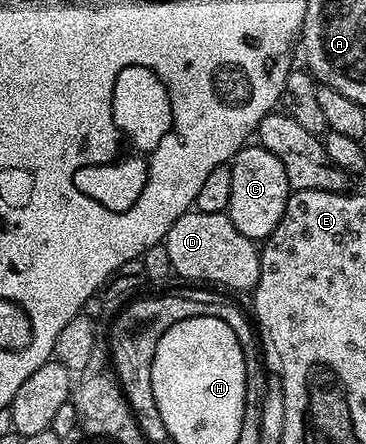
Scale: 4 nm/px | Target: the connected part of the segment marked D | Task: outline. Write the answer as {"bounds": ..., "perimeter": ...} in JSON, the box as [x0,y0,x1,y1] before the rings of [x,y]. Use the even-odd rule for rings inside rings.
{"bounds":[163,210,261,294],"perimeter":[[[196,210],[185,212],[175,222],[175,226],[167,230],[163,243],[167,255],[171,257],[174,277],[182,276],[185,280],[206,280],[209,284],[218,284],[221,288],[230,288],[233,292],[245,292],[245,294],[252,293],[257,287],[261,273],[261,253],[258,245],[251,238],[239,234],[239,230],[235,230],[235,222],[231,222],[231,218],[226,213],[207,214]]]}

